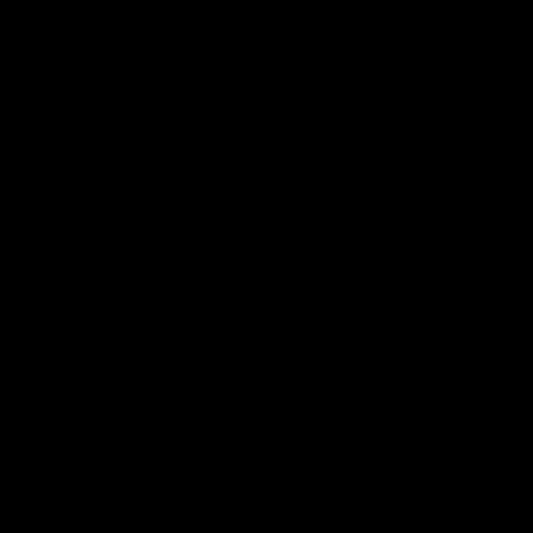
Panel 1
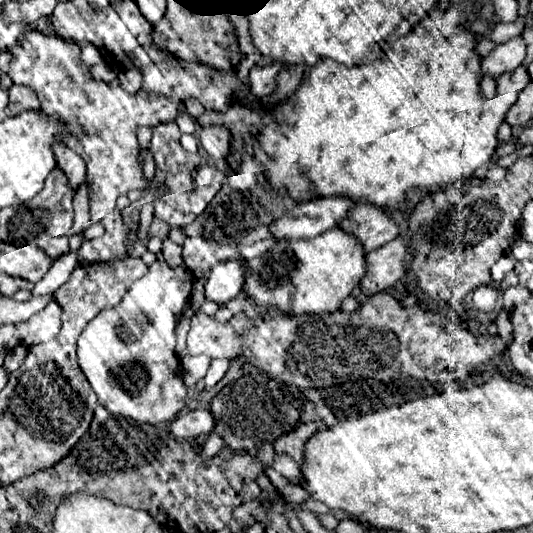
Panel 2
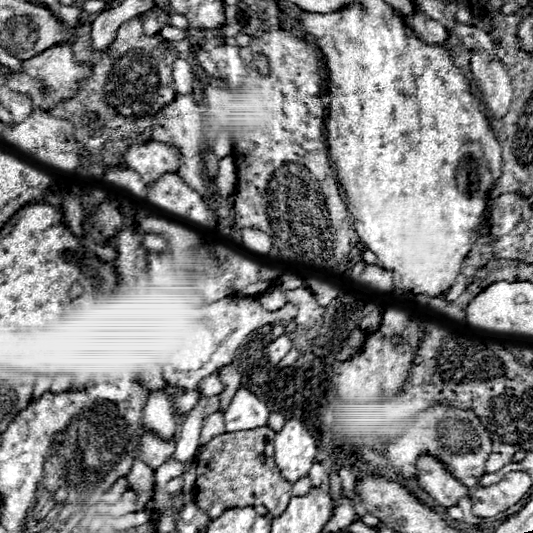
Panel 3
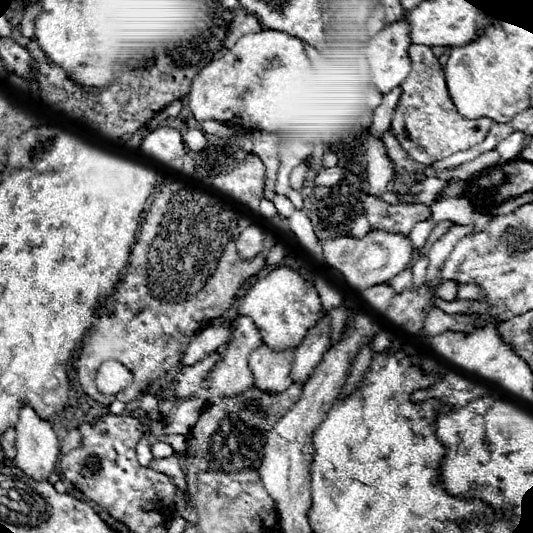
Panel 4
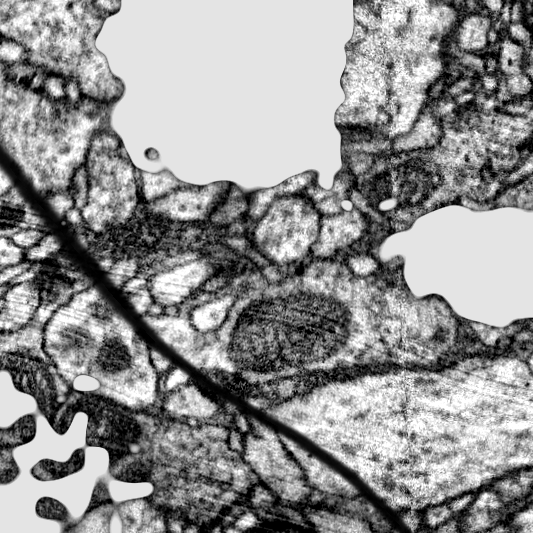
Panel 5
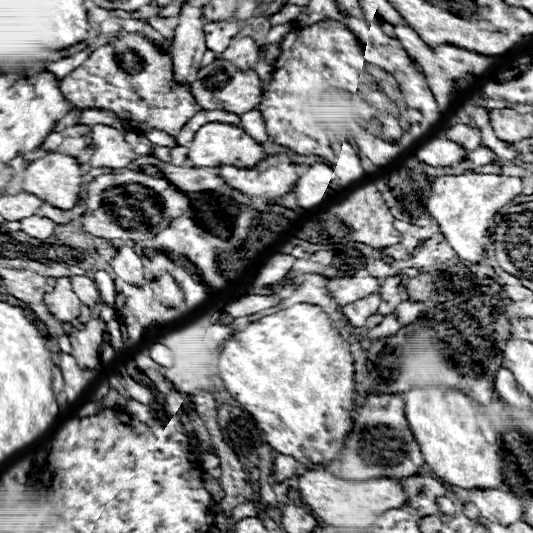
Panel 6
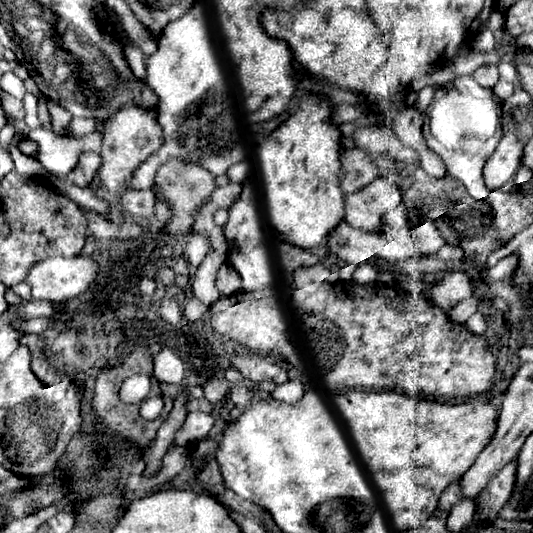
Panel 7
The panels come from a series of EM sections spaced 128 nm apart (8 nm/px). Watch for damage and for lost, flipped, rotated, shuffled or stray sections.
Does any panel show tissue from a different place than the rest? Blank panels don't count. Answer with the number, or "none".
6

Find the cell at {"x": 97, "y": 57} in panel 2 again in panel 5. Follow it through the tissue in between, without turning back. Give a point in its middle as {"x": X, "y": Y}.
{"x": 14, "y": 53}

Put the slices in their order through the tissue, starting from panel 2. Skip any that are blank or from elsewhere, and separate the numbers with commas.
2, 5, 4, 3, 7

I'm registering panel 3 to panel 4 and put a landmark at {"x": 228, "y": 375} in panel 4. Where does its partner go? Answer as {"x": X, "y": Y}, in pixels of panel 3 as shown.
{"x": 184, "y": 142}

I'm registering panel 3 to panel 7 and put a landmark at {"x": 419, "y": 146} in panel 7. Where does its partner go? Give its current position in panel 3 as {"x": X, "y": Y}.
{"x": 70, "y": 117}

